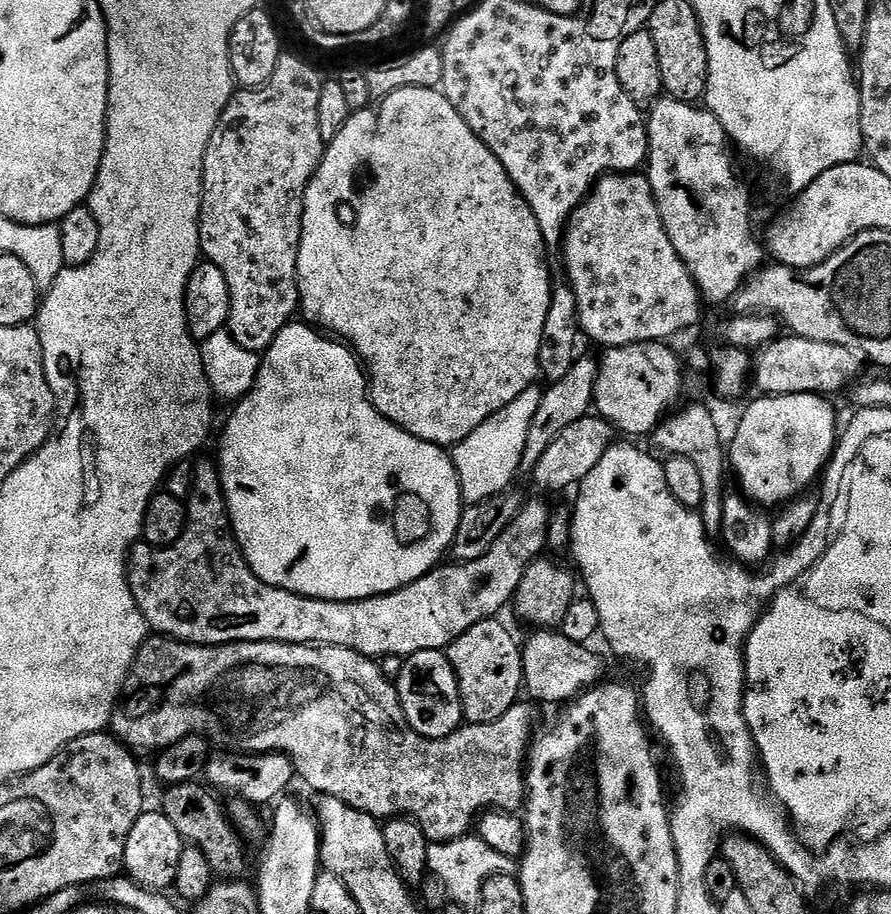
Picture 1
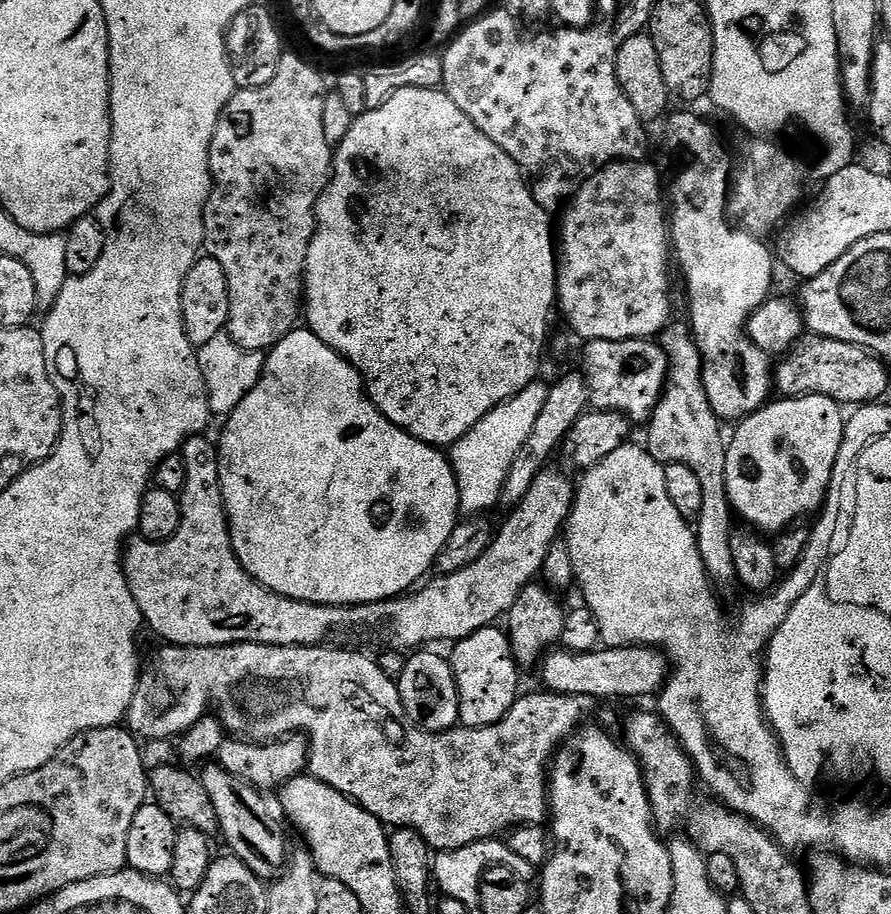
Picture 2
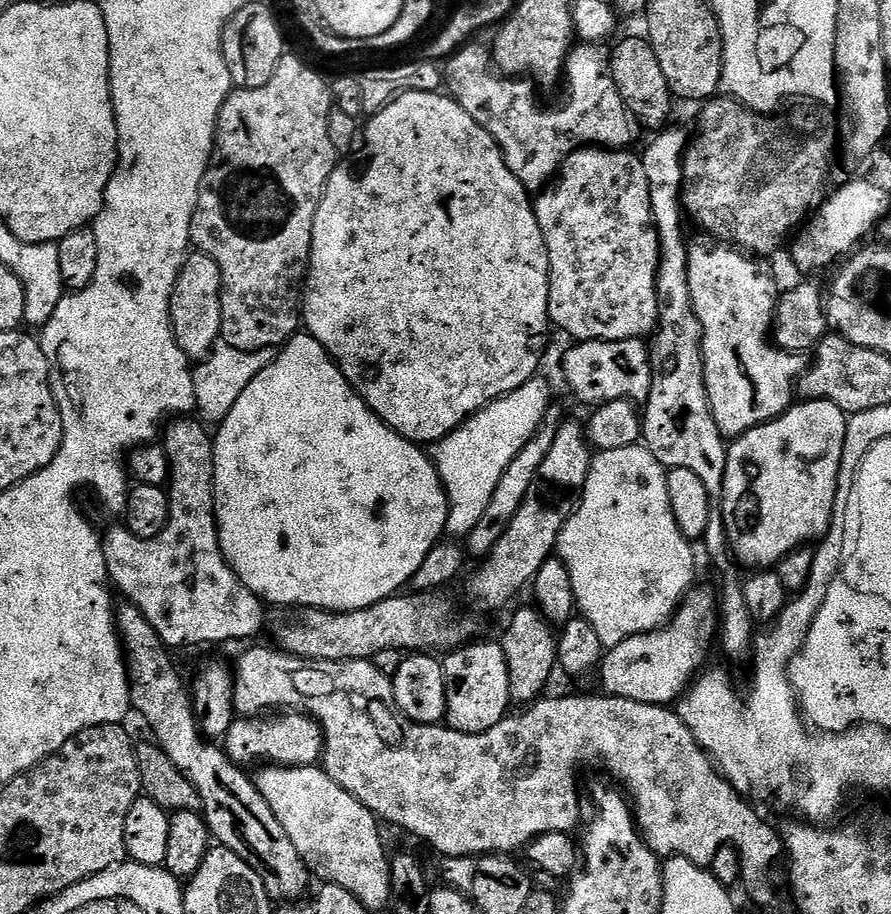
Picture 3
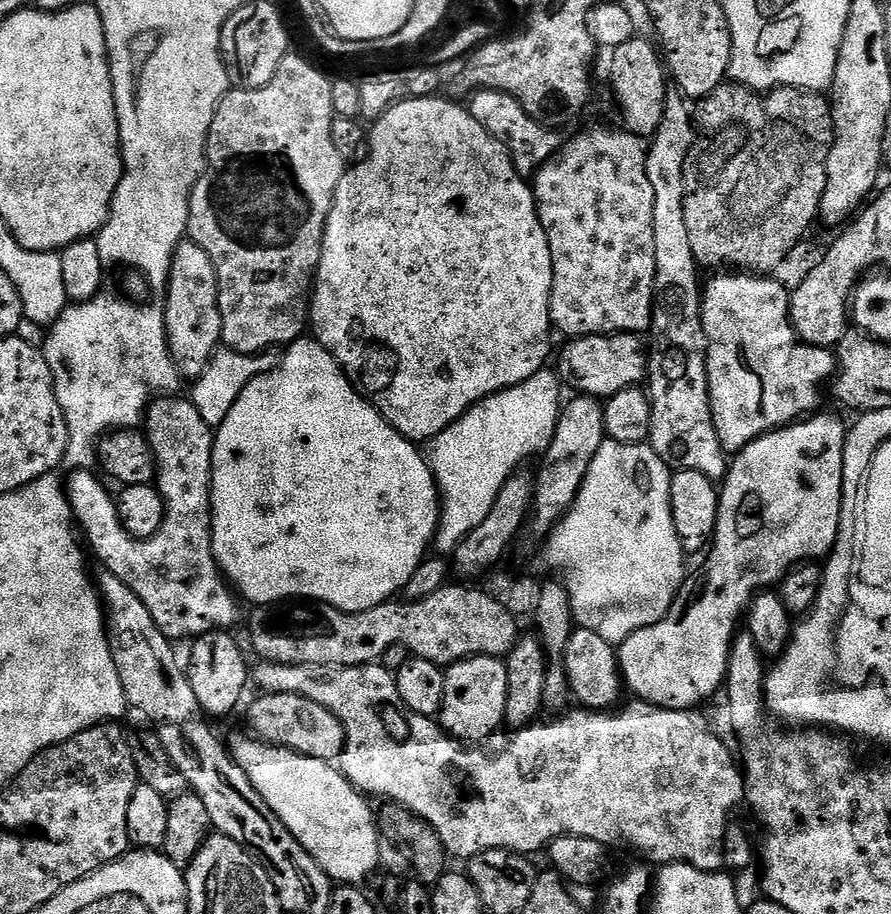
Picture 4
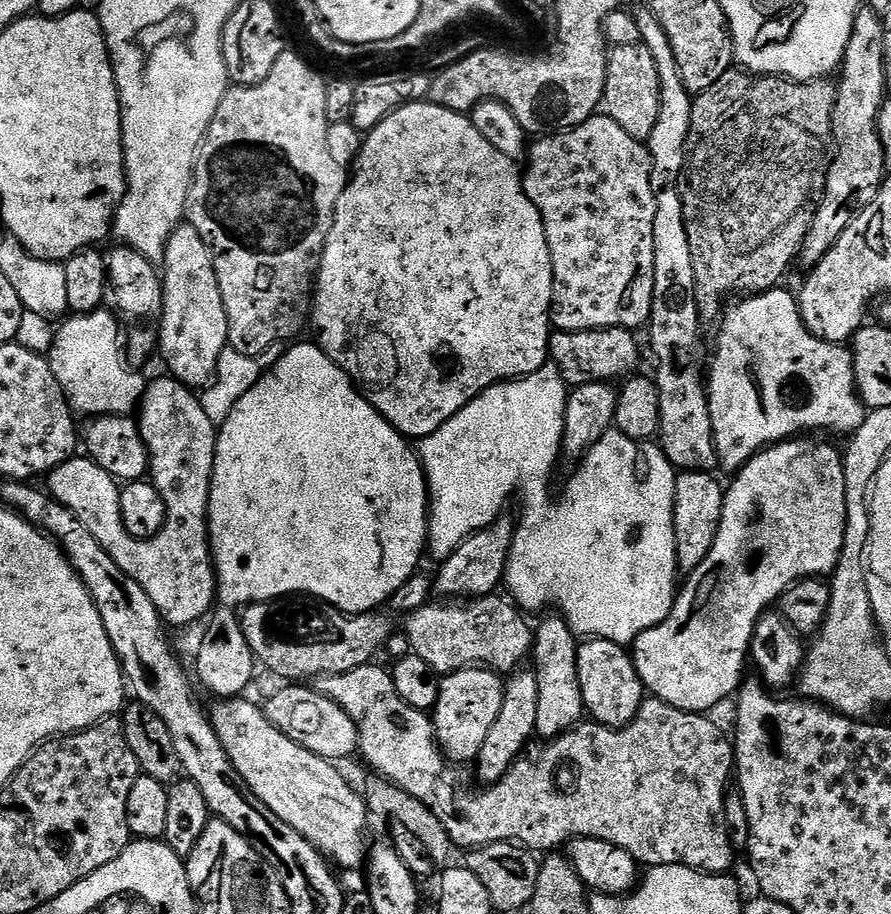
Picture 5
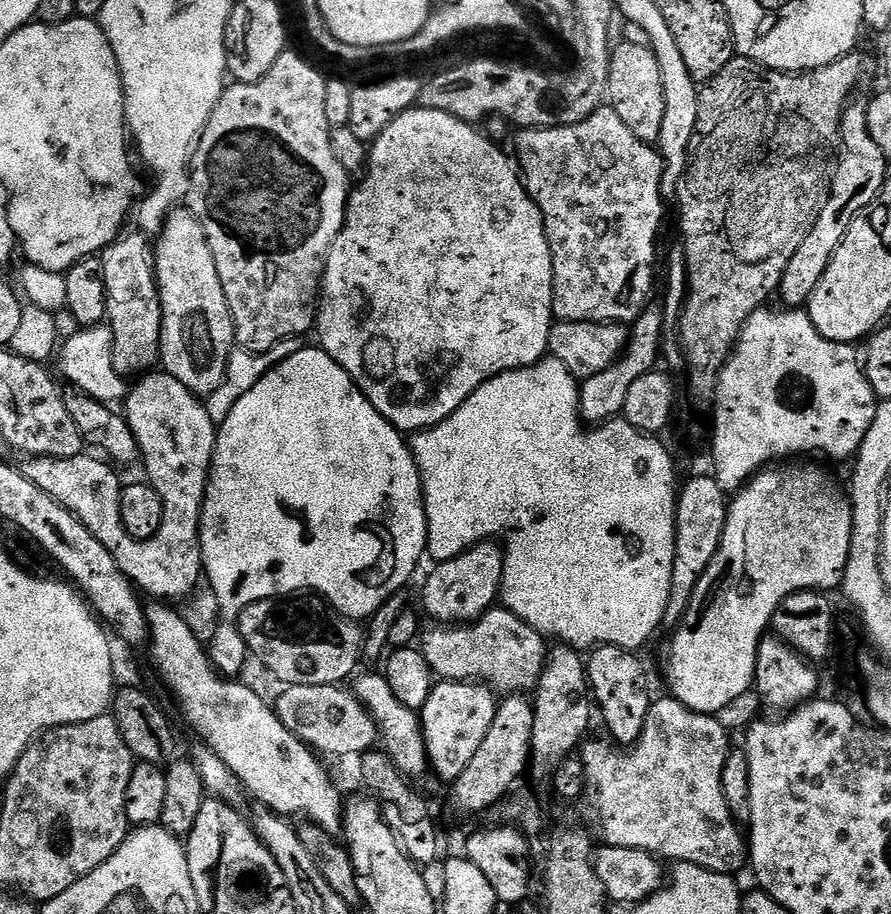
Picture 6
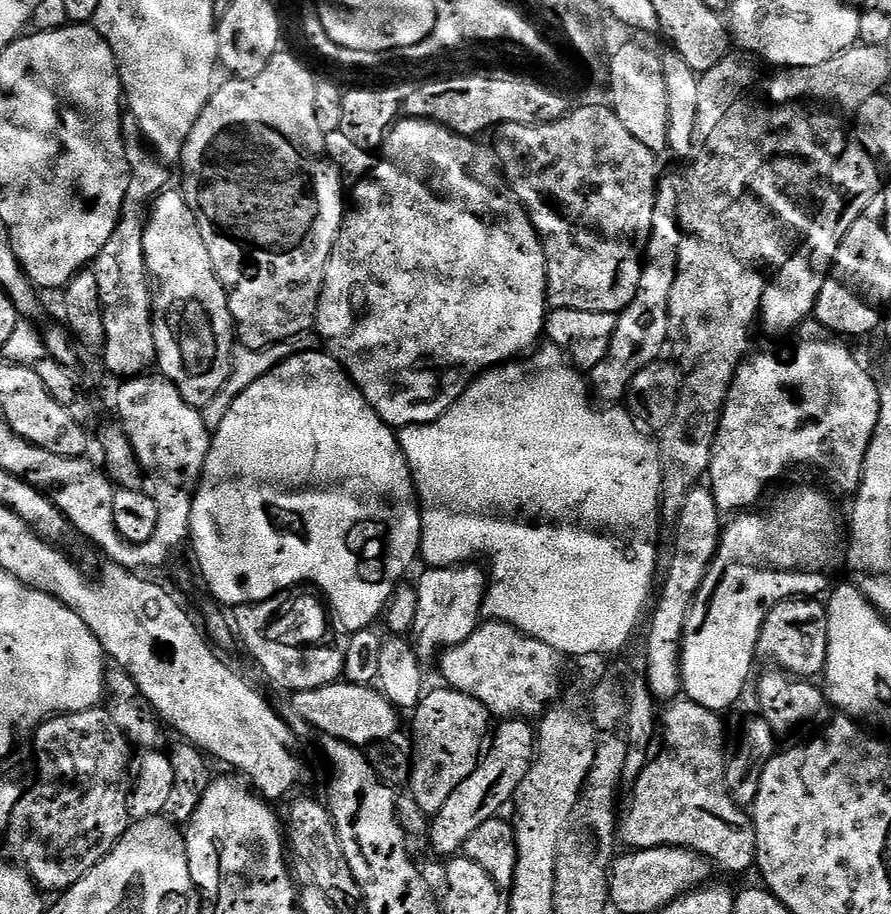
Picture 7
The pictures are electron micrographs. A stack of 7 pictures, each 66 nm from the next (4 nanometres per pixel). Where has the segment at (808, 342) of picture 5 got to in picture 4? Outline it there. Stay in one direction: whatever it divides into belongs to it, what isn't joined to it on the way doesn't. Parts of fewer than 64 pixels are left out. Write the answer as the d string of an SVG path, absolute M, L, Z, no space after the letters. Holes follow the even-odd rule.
M716 274L702 288L700 317L708 339L708 385L714 430L725 453L735 454L766 432L785 428L815 413L820 387L836 374L836 358L829 349L803 343L792 328L788 314L790 292L764 274Z

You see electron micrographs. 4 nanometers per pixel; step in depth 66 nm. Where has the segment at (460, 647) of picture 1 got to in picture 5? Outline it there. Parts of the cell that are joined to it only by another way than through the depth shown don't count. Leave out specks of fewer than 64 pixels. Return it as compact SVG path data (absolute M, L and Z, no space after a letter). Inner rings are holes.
M477 666L447 673L439 685L436 704L430 710L434 739L453 764L464 766L467 760L475 761L490 726L494 726L494 718L498 718L498 710L502 710L504 680L491 668Z

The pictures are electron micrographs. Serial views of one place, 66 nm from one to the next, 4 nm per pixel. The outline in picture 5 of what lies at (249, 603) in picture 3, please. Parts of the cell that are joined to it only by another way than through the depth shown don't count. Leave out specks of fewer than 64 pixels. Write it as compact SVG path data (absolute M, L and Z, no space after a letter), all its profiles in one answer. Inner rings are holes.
M165 377L147 383L138 405L138 423L148 450L150 480L166 505L166 522L154 538L132 539L122 522L117 481L91 458L73 458L59 464L47 473L46 488L59 504L78 517L78 522L82 522L90 534L98 536L102 550L118 562L120 569L150 594L150 602L154 602L161 621L184 628L200 619L203 621L212 603L218 600L212 545L208 543L209 486L218 428L187 385Z

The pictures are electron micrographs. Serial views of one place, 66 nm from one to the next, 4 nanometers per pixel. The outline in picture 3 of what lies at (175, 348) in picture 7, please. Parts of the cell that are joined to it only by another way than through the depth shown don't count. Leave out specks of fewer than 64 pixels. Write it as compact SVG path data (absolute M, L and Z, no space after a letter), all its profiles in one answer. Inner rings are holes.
M203 254L189 255L182 266L176 289L172 295L172 329L176 335L178 346L189 358L203 358L212 351L220 340L222 326L222 274L218 270L218 262Z

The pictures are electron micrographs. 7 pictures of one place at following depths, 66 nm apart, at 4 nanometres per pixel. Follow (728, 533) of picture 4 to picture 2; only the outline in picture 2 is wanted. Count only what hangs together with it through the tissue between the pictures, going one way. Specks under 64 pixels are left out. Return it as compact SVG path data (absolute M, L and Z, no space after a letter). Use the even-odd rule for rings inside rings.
M825 396L776 398L739 421L735 425L736 433L726 444L726 490L733 513L760 534L779 534L803 521L800 520L803 516L815 517L828 495L834 466L842 450L845 423L845 409ZM652 646L601 647L584 653L552 650L539 665L538 673L544 679L543 687L560 696L590 696L600 702L612 700L615 696L621 696L624 700L636 700L639 696L655 697L661 691L659 688L668 676L668 664L670 665L669 657Z

